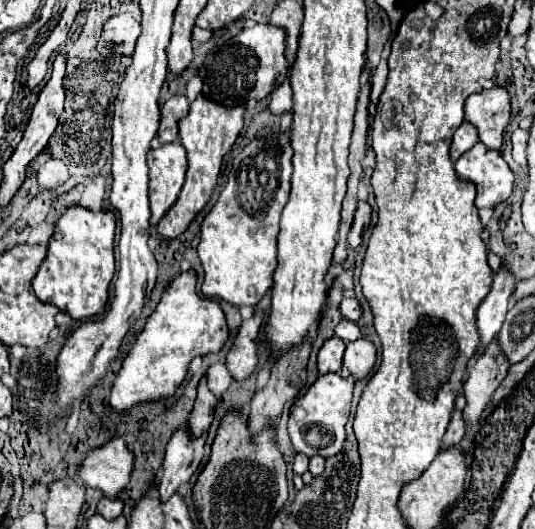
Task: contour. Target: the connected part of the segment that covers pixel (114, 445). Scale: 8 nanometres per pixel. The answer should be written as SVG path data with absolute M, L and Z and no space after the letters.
M114 438L84 458L80 466L80 478L90 488L98 488L106 496L114 498L128 486L132 468L134 454L126 448L122 438Z

